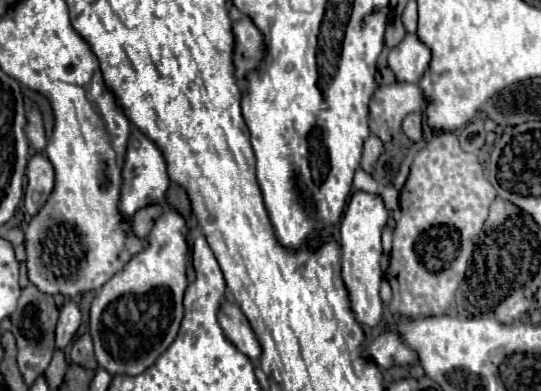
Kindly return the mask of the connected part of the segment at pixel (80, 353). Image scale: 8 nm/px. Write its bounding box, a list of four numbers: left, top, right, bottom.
[69,334,97,370]

